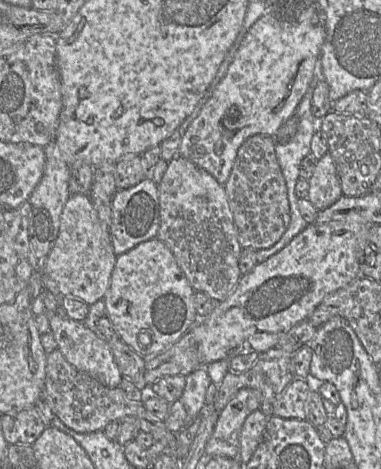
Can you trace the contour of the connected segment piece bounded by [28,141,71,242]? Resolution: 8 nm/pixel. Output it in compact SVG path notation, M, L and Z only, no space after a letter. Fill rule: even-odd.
M55 141L43 148L46 156L44 173L28 202L32 207L44 208L48 211L54 228L54 242L59 232L61 213L71 196L68 189L71 168L61 158Z

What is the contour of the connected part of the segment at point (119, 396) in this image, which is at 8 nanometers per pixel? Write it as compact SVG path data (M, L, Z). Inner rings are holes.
M59 349L47 354L44 397L54 415L76 432L103 431L112 421L135 417L142 432L151 434L156 441L165 445L164 452L169 452L169 448L175 447L175 433L166 428L164 421L148 412L143 402L131 401L120 387L108 388L79 371L65 359Z

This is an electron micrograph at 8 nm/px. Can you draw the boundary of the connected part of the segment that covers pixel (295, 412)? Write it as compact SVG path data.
M294 378L277 397L272 415L284 419L306 418L305 400L310 388L303 378Z

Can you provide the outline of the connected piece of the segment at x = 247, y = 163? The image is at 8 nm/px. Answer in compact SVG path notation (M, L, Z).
M256 134L238 149L225 191L233 214L240 246L266 249L280 240L290 223L290 206L286 182L275 152L273 136Z

